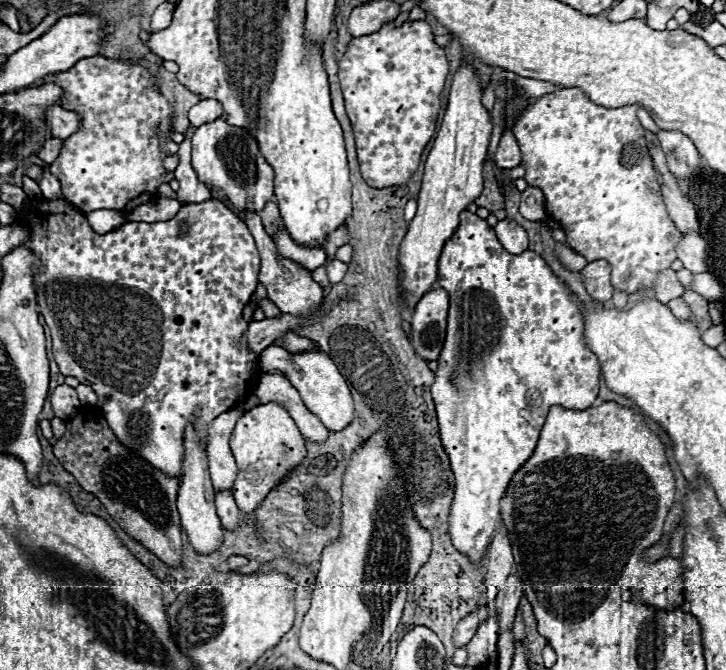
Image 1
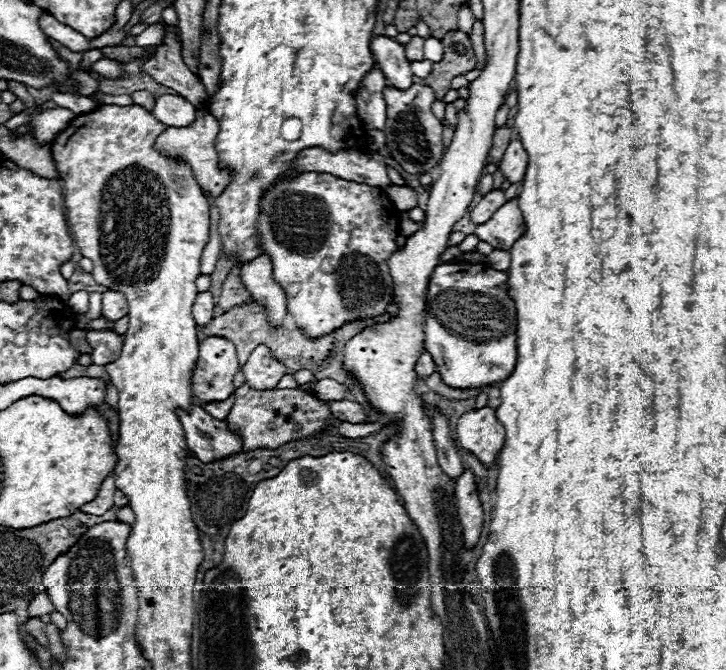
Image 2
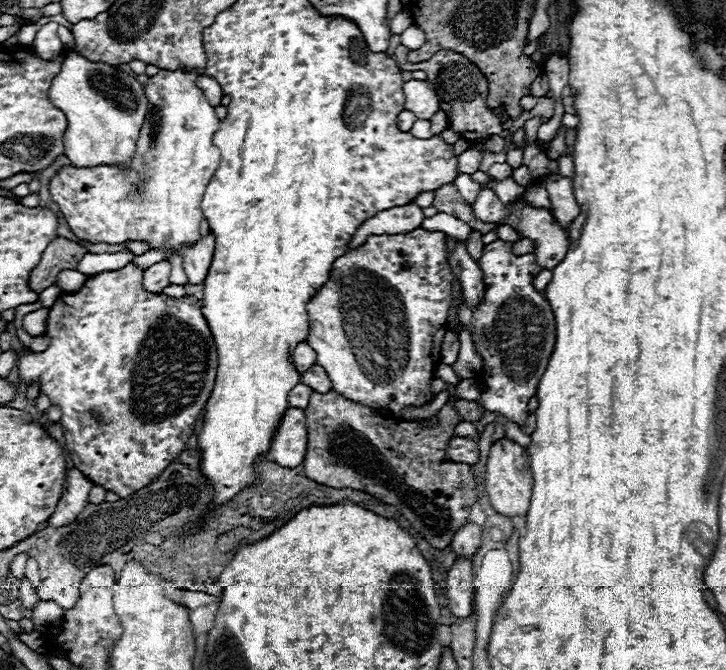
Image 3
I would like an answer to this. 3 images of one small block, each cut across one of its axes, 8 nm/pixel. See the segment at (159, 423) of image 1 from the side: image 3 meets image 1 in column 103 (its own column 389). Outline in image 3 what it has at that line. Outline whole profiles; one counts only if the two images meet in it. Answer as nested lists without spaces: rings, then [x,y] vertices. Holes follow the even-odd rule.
[[[416,228],[412,232],[406,234],[370,234],[368,240],[358,246],[356,250],[348,250],[344,256],[340,256],[334,264],[332,264],[332,276],[330,280],[316,290],[316,294],[310,298],[310,302],[306,304],[308,310],[308,318],[310,318],[310,330],[308,330],[308,342],[316,352],[316,362],[326,370],[330,382],[332,382],[332,390],[338,390],[340,394],[344,394],[346,398],[354,400],[354,402],[362,402],[378,412],[384,414],[394,414],[396,418],[400,416],[400,408],[406,404],[412,406],[424,406],[428,402],[432,402],[430,398],[430,380],[434,378],[434,366],[440,364],[440,350],[442,350],[442,340],[446,334],[446,322],[448,322],[448,310],[450,310],[450,302],[452,302],[452,282],[454,276],[450,272],[450,266],[446,262],[446,244],[444,244],[444,232],[428,232],[422,228]]]

